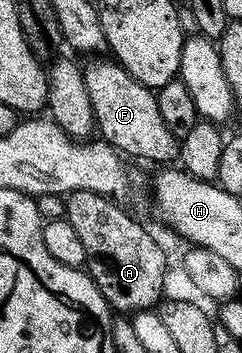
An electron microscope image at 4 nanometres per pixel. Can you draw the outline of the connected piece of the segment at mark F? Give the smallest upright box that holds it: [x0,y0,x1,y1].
[82,59,176,163]

